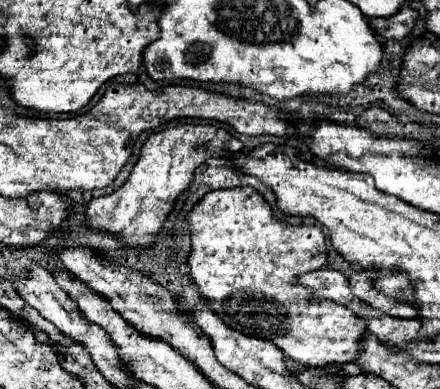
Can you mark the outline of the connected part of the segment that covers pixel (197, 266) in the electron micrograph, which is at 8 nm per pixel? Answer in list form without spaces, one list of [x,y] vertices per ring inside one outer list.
[[[250,186],[208,192],[186,216],[190,222],[192,250],[188,254],[190,278],[208,298],[216,316],[230,328],[272,340],[286,358],[304,366],[354,362],[360,350],[358,340],[366,334],[366,324],[356,314],[332,300],[312,300],[312,292],[294,282],[296,276],[318,270],[326,264],[326,240],[318,226],[290,226],[270,214],[270,204]]]

